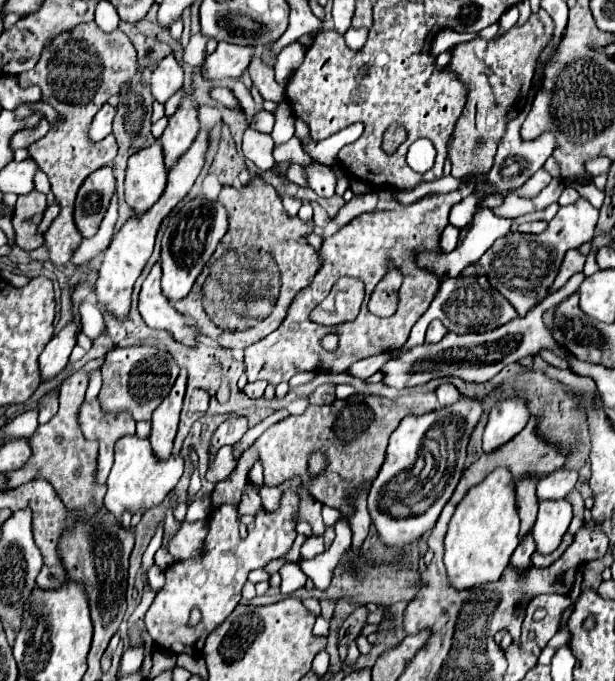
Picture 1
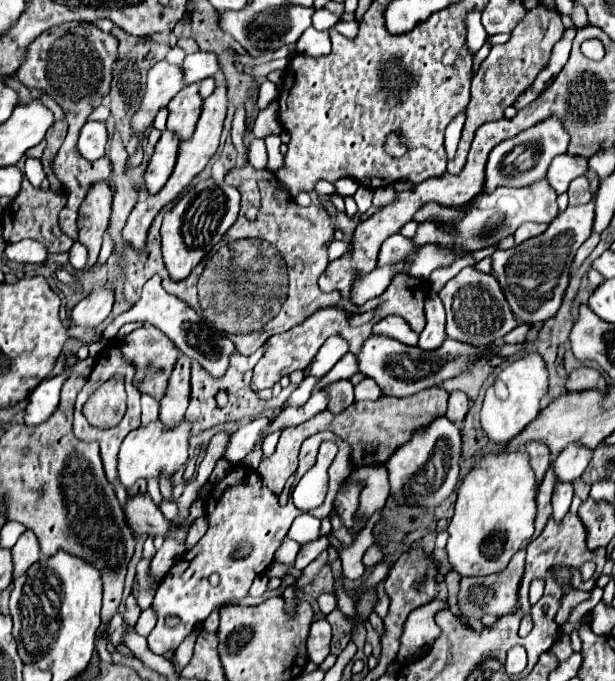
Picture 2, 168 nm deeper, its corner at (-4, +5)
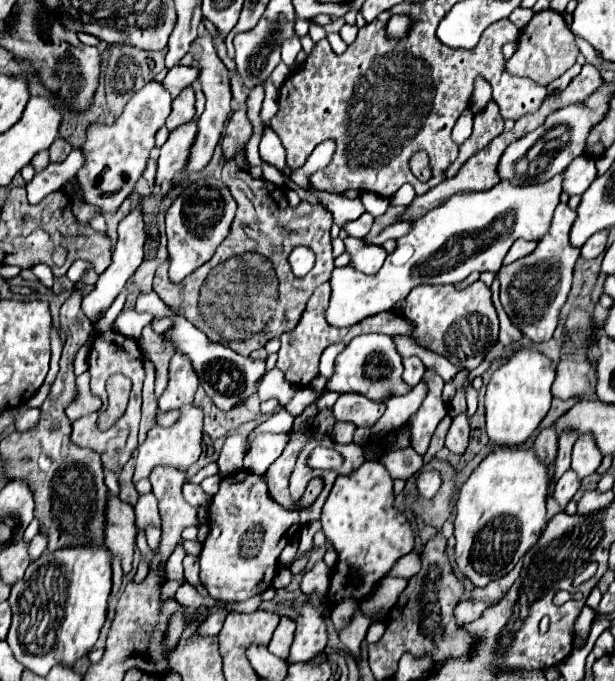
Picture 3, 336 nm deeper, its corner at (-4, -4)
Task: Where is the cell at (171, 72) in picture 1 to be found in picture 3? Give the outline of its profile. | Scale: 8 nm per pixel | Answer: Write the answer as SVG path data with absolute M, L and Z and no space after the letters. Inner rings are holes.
M148 82L138 90L122 110L122 114L108 126L108 122L92 122L86 128L86 142L82 144L84 166L76 174L82 200L98 206L104 214L116 214L122 202L134 192L138 178L144 174L150 150L154 148L154 136L164 126L170 114L170 92L158 82Z

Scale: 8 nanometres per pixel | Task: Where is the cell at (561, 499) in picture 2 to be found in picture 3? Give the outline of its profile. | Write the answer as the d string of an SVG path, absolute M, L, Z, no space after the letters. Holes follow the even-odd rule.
M568 470L560 476L560 480L556 482L556 490L554 490L554 500L564 508L572 496L576 494L576 490L580 488L580 480L576 478L574 470Z

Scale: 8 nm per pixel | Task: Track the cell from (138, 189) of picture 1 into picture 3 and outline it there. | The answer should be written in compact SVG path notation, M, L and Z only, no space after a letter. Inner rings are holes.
M196 118L184 126L178 126L176 130L170 132L170 138L166 144L160 148L160 158L158 158L158 172L156 172L156 184L166 184L170 182L176 172L180 172L188 158L190 158L190 148L196 138Z

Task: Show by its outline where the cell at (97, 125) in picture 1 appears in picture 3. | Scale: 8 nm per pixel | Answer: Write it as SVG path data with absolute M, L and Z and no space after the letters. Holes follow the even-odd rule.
M72 150L62 164L58 164L58 166L56 164L48 164L42 172L36 172L34 178L26 184L28 202L30 204L38 204L50 192L60 190L68 180L72 180L76 176L76 172L82 168L82 164L84 164L82 152L80 150Z

